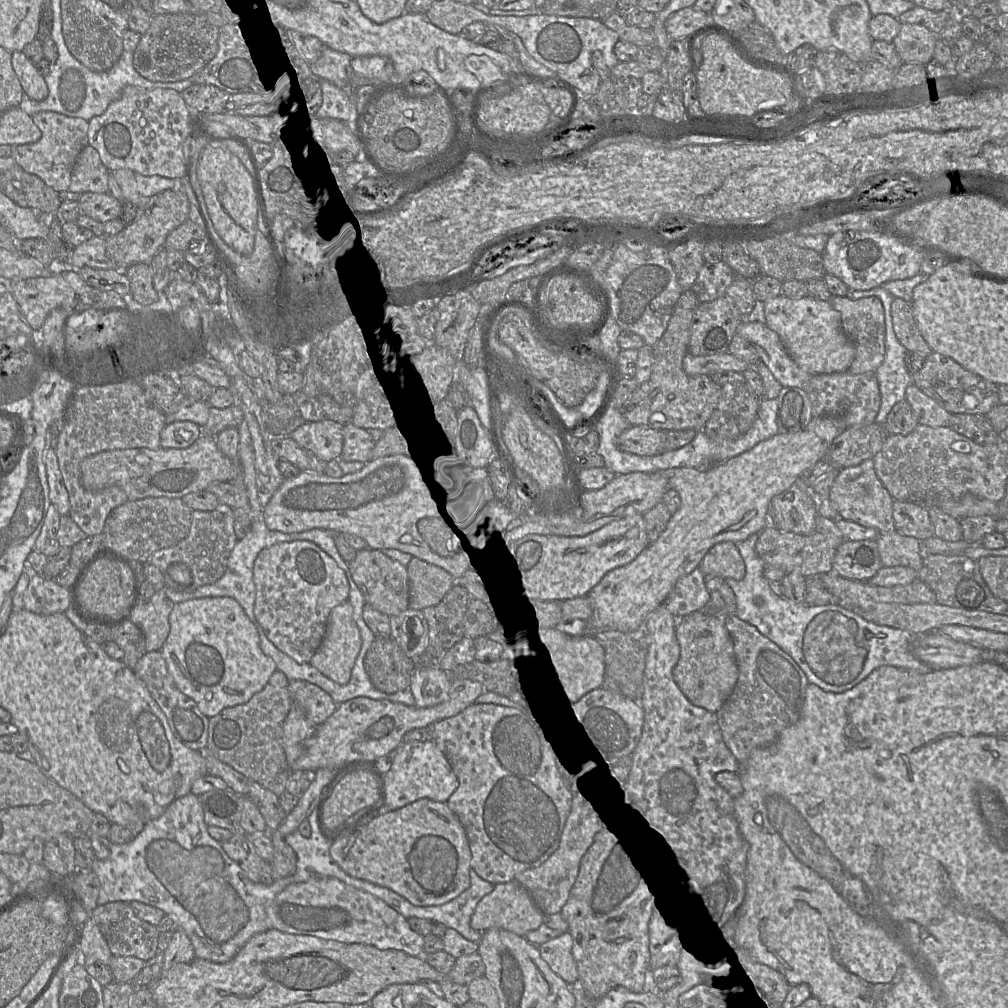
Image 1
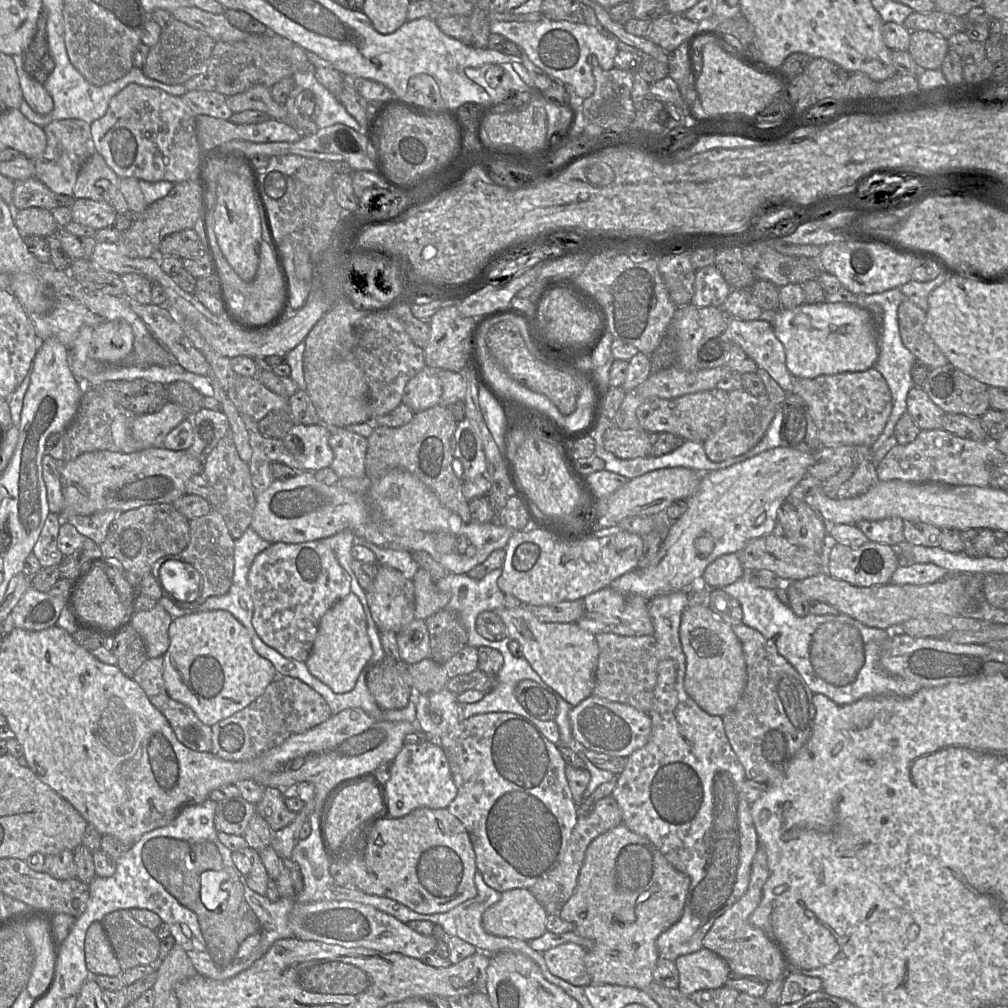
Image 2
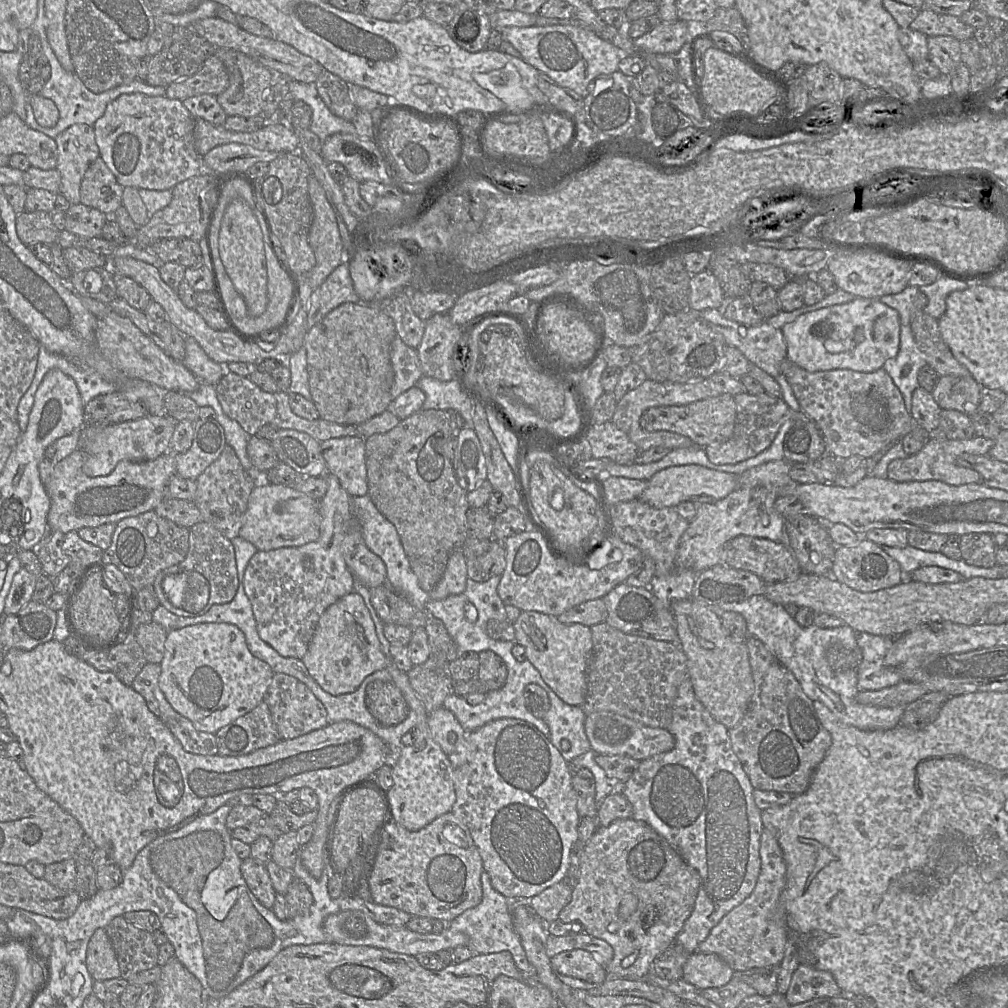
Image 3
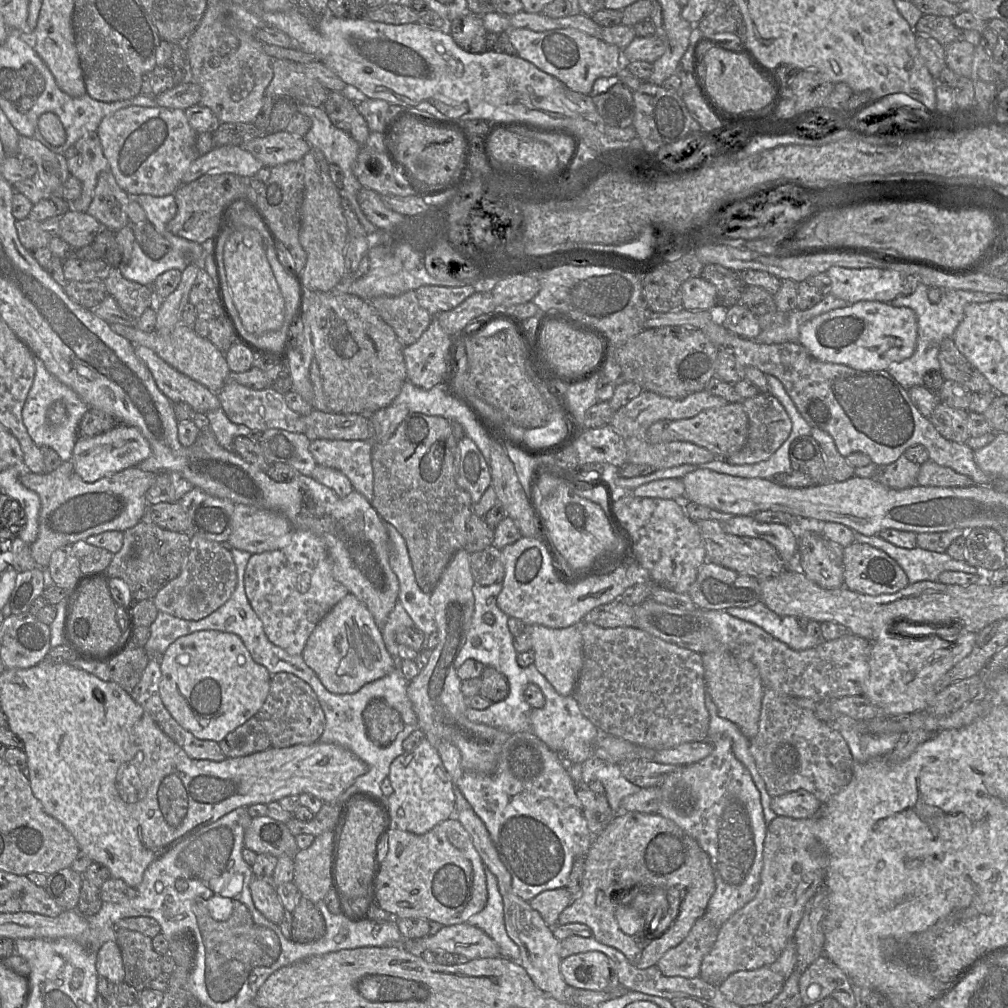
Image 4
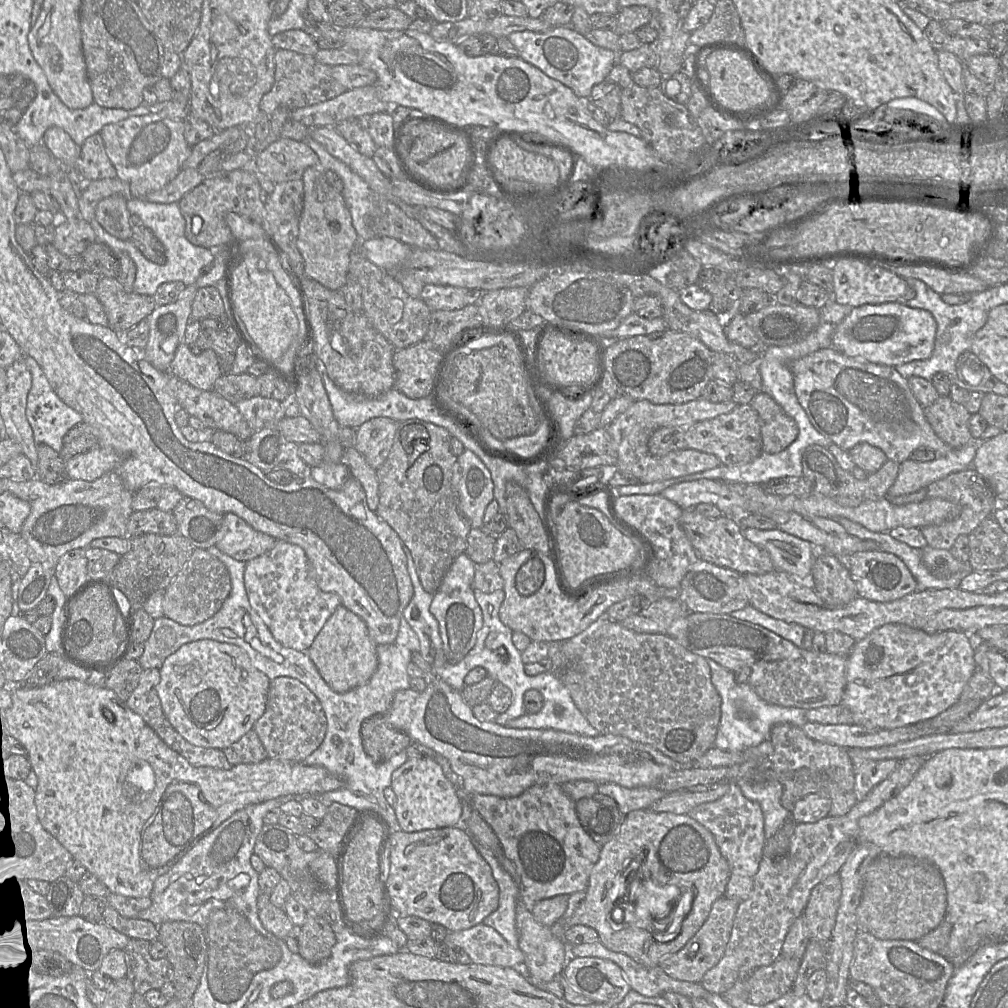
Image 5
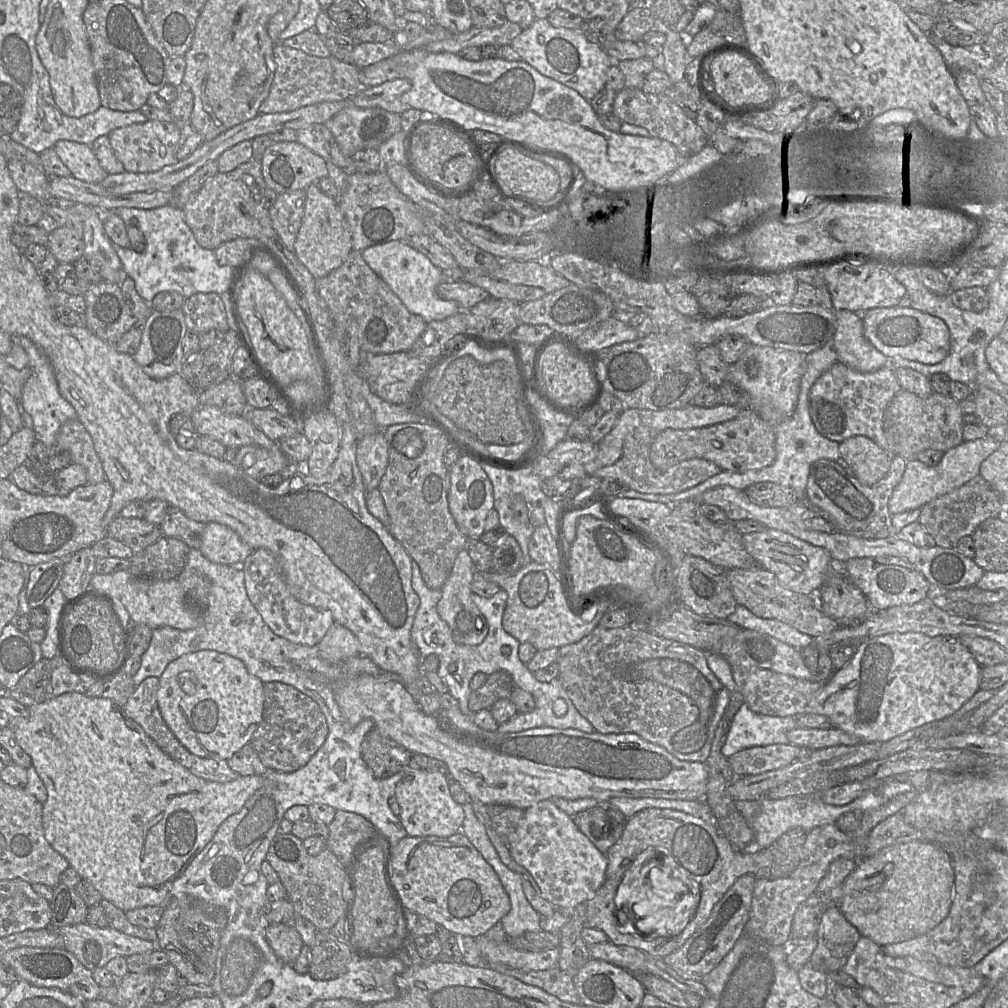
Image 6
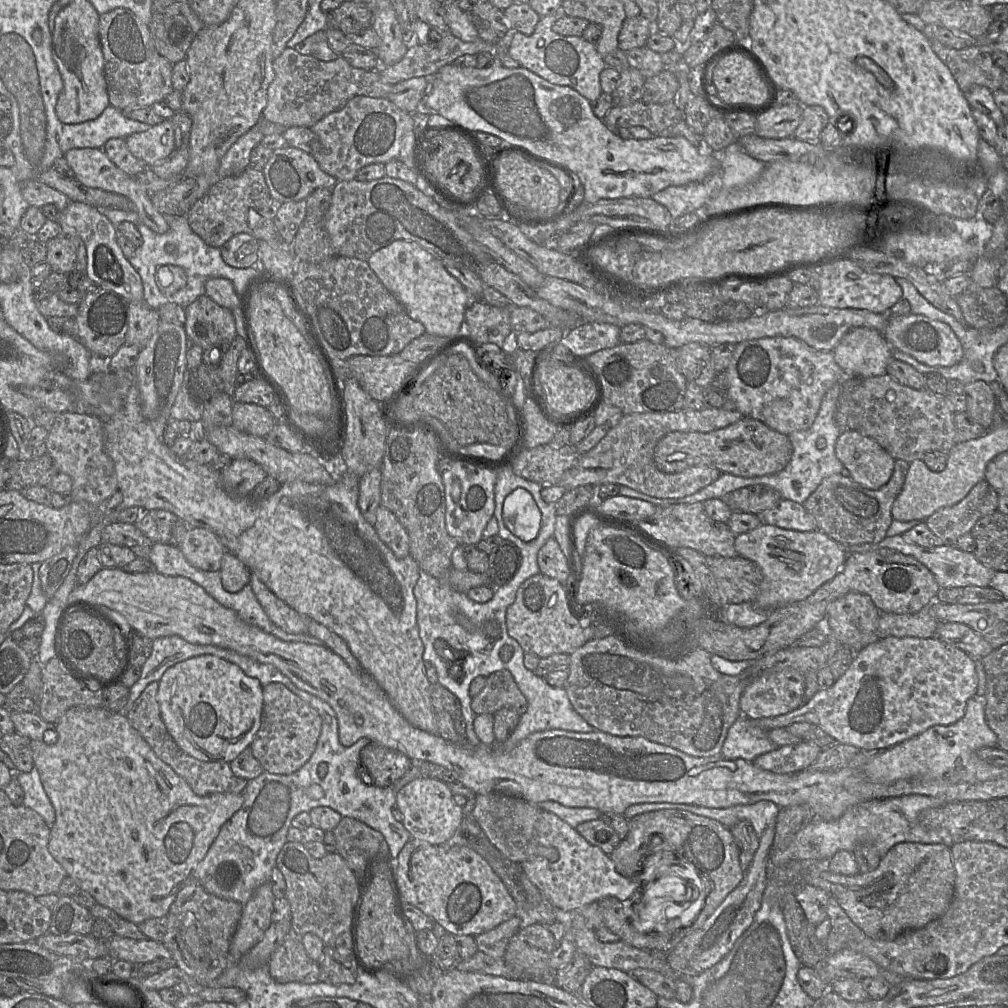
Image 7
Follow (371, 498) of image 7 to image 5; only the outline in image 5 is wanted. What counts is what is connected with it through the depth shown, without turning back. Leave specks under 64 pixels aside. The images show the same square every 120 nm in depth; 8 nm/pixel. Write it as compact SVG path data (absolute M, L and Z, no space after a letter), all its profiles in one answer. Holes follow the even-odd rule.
M372 418L355 432L355 448L367 463L378 469L387 459L392 448L398 422L387 418Z

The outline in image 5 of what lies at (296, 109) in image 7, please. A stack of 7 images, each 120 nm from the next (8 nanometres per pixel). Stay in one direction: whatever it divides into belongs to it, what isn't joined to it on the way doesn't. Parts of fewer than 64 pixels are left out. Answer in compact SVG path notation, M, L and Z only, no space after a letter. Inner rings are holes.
M276 49L275 79L269 92L260 101L261 112L271 115L278 107L297 109L332 99L347 90L332 76L332 66L321 63L314 56L286 49Z

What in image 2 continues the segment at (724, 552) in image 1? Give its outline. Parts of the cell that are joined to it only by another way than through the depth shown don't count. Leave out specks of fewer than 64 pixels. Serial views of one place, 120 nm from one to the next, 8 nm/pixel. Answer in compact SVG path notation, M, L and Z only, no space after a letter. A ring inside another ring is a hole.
M725 554L714 560L705 570L701 585L707 589L723 588L732 585L742 578L744 568L738 554Z

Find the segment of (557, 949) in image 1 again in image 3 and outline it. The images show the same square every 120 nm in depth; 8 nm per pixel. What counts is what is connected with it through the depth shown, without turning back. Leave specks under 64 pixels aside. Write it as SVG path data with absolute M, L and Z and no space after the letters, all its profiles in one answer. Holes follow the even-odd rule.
M583 949L560 952L550 958L550 964L554 974L576 991L587 991L608 978L596 955Z

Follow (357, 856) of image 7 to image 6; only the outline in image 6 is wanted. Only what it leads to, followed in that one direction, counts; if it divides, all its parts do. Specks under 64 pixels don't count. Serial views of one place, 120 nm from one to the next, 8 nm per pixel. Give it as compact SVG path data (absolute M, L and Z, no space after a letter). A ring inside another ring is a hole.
M337 810L328 825L329 837L326 848L331 850L348 871L352 869L359 853L381 837L373 824L363 816L344 810Z

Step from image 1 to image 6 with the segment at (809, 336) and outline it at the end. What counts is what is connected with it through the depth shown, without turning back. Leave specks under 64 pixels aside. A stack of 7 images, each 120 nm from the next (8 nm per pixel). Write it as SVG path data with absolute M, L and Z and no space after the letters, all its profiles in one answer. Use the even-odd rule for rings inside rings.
M876 308L862 314L866 339L889 359L899 356L926 365L943 361L950 349L950 333L945 322L911 308Z

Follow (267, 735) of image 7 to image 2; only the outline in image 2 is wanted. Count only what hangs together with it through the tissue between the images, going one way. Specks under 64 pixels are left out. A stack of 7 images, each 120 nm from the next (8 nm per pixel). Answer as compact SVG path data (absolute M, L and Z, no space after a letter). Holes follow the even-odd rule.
M276 677L285 725L290 734L302 734L332 715L323 697L297 678Z

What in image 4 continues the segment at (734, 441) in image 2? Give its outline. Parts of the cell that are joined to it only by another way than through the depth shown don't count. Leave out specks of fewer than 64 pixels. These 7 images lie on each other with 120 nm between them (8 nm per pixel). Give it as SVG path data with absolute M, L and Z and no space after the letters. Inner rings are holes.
M759 393L752 398L741 400L749 421L749 433L746 445L727 458L732 465L755 464L770 458L787 440L791 433L792 421L781 402L771 393Z

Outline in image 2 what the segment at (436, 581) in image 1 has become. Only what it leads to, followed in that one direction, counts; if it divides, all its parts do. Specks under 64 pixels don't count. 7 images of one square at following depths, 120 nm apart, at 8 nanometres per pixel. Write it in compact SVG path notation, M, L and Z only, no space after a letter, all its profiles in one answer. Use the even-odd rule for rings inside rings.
M419 568L413 578L415 590L415 618L425 620L445 609L450 596L436 587L428 571Z

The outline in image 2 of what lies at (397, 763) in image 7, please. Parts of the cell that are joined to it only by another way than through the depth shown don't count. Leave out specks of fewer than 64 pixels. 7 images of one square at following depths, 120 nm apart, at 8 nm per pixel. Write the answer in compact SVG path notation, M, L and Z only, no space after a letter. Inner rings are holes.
M385 657L377 662L368 670L366 684L381 709L403 709L414 695L408 666L402 660Z

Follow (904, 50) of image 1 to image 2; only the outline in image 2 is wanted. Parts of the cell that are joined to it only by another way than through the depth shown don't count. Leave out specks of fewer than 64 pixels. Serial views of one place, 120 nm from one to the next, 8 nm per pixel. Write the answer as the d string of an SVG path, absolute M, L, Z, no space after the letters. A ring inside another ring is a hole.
M910 31L910 42L907 52L923 69L940 69L949 51L947 40L929 31Z

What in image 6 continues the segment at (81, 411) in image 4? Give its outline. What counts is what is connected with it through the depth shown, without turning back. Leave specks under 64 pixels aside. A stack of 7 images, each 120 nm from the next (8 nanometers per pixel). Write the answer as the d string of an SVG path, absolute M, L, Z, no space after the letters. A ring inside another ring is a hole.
M25 336L12 337L24 348L30 361L31 375L23 386L21 404L33 421L35 439L47 447L56 444L60 427L67 420L78 418L74 407L60 394L54 370L41 349Z

